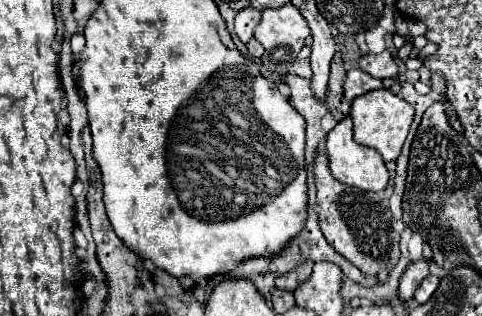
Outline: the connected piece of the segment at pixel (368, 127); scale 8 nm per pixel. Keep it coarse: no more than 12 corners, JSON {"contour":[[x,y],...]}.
{"contour":[[390,89],[352,101],[354,139],[396,161],[414,107]]}

